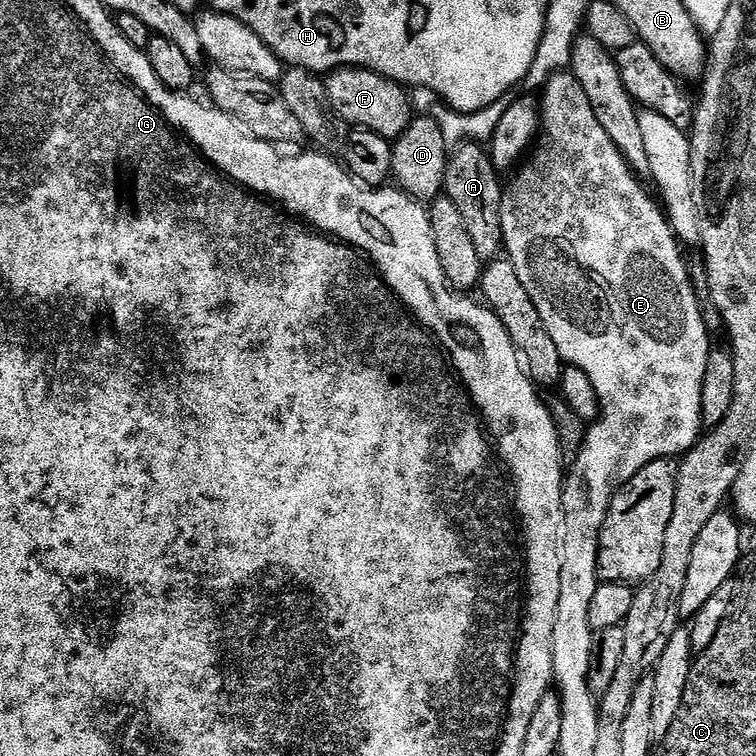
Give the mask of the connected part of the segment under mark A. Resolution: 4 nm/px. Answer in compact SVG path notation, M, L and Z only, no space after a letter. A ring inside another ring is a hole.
M464 142L451 153L446 178L444 179L443 195L458 206L462 213L462 219L466 221L466 230L470 230L470 238L474 241L474 250L478 250L478 258L481 262L495 260L501 255L504 246L502 234L502 198L504 188L501 173L492 164L492 157L484 152L479 143ZM457 151L457 152L456 152Z

